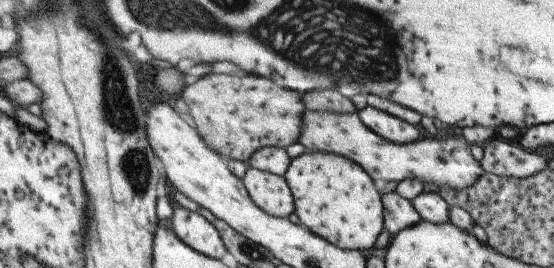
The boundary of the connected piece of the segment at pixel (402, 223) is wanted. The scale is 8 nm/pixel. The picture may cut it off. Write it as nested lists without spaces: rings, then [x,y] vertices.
[[[396,191],[382,194],[381,203],[383,206],[384,230],[388,232],[389,236],[420,220],[416,211],[411,207],[411,202],[402,198]]]

